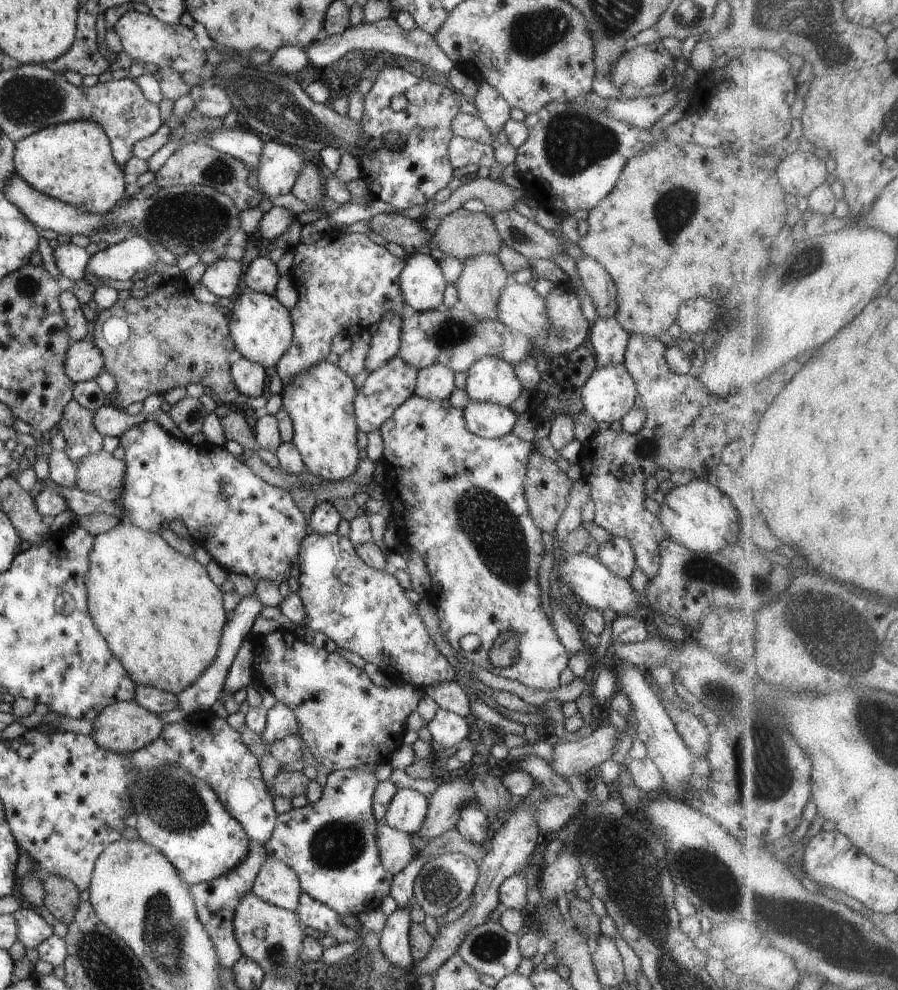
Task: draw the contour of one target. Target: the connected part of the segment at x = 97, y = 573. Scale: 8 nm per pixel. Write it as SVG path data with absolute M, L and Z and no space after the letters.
M121 520L114 528L110 528L108 532L97 534L94 537L92 552L89 556L86 588L89 613L96 628L106 639L112 654L122 663L128 676L137 686L153 686L158 690L172 693L173 695L180 694L183 690L192 686L217 657L220 639L228 619L228 614L223 606L223 593L220 591L220 587L214 584L205 566L198 563L193 556L191 557L174 550L160 536L160 533L145 531L140 527L135 527L133 524Z

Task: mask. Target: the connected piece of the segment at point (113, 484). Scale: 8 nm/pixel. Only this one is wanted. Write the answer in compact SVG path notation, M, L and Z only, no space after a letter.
M102 449L79 460L76 486L104 500L116 501L122 492L124 477L125 462Z

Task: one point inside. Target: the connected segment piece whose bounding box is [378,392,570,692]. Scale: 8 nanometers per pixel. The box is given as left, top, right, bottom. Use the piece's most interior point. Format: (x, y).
(458, 500)

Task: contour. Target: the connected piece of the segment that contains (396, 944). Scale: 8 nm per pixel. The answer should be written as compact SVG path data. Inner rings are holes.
M411 903L401 910L396 910L387 917L380 932L380 949L392 968L408 968L415 960L411 955L409 928L412 924L409 908Z

